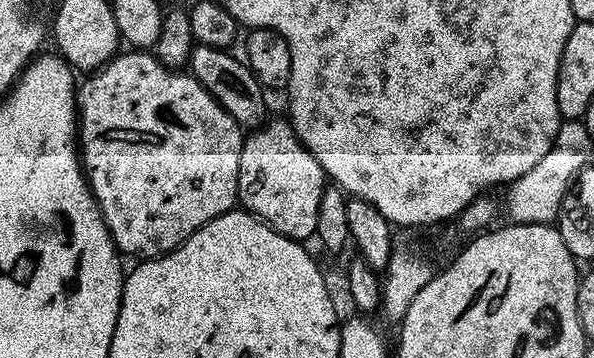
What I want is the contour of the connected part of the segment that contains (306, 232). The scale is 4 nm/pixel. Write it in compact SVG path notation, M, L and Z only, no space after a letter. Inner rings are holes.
M265 122L243 140L238 165L239 206L282 237L308 241L316 235L318 205L326 186L322 165L300 144L287 122Z

